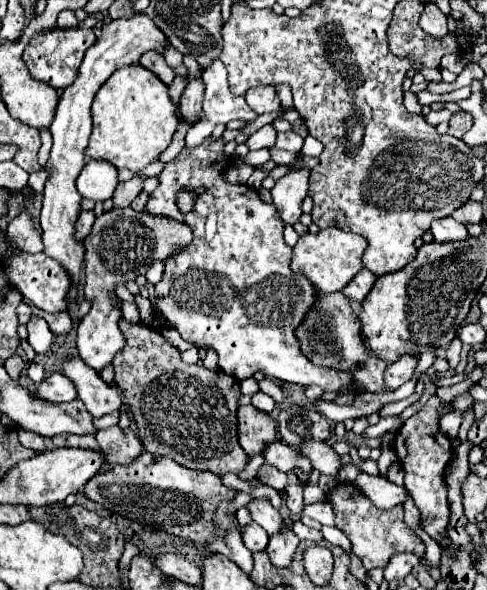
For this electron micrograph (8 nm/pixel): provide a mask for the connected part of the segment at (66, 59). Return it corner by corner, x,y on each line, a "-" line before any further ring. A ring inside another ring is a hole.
53,28
29,40
29,44
23,50
23,62
35,80
53,86
55,90
67,88
69,84
73,84
83,54
93,42
95,34
91,28

